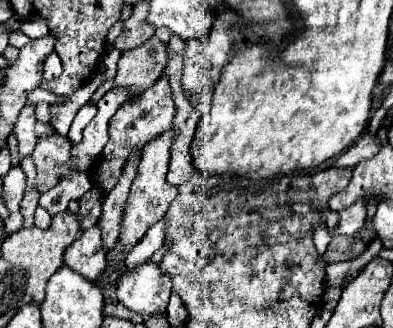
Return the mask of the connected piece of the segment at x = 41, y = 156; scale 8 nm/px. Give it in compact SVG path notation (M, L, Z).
M58 133L38 139L36 149L30 157L36 167L36 189L40 193L54 187L58 183L60 175L72 171L70 149L72 149L70 139L60 137Z

